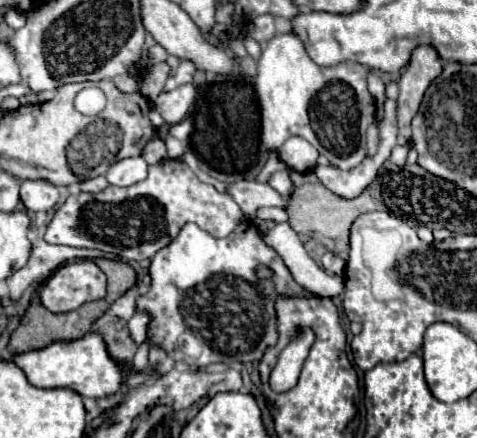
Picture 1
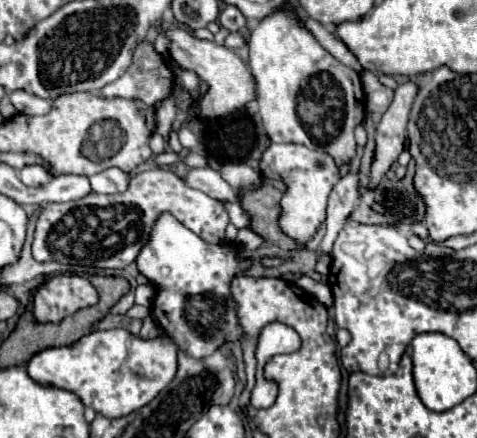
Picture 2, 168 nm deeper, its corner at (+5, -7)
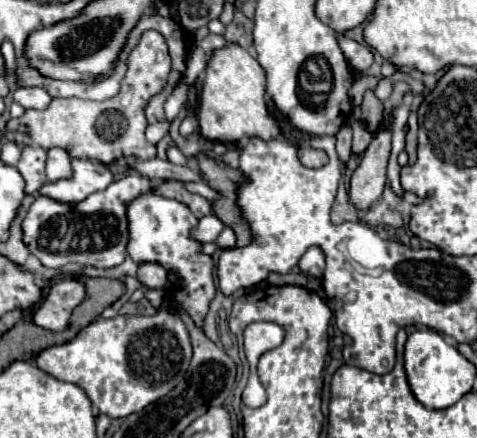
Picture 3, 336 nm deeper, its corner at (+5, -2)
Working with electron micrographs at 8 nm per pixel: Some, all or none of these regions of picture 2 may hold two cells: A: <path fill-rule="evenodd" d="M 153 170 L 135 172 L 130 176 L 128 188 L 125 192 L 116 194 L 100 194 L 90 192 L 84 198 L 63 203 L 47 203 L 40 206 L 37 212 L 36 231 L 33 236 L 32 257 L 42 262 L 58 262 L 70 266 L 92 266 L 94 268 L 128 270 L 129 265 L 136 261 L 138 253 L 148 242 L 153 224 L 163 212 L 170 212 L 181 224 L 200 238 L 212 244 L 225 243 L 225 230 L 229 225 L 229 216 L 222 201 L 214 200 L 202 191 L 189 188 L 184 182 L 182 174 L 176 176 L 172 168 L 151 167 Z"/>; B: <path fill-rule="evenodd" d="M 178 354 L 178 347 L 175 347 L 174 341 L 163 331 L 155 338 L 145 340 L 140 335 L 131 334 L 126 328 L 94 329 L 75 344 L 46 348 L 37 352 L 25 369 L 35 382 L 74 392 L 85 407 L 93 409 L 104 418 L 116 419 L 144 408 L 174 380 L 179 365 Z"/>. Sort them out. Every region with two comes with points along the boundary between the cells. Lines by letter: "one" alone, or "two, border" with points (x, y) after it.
A: one
B: one

